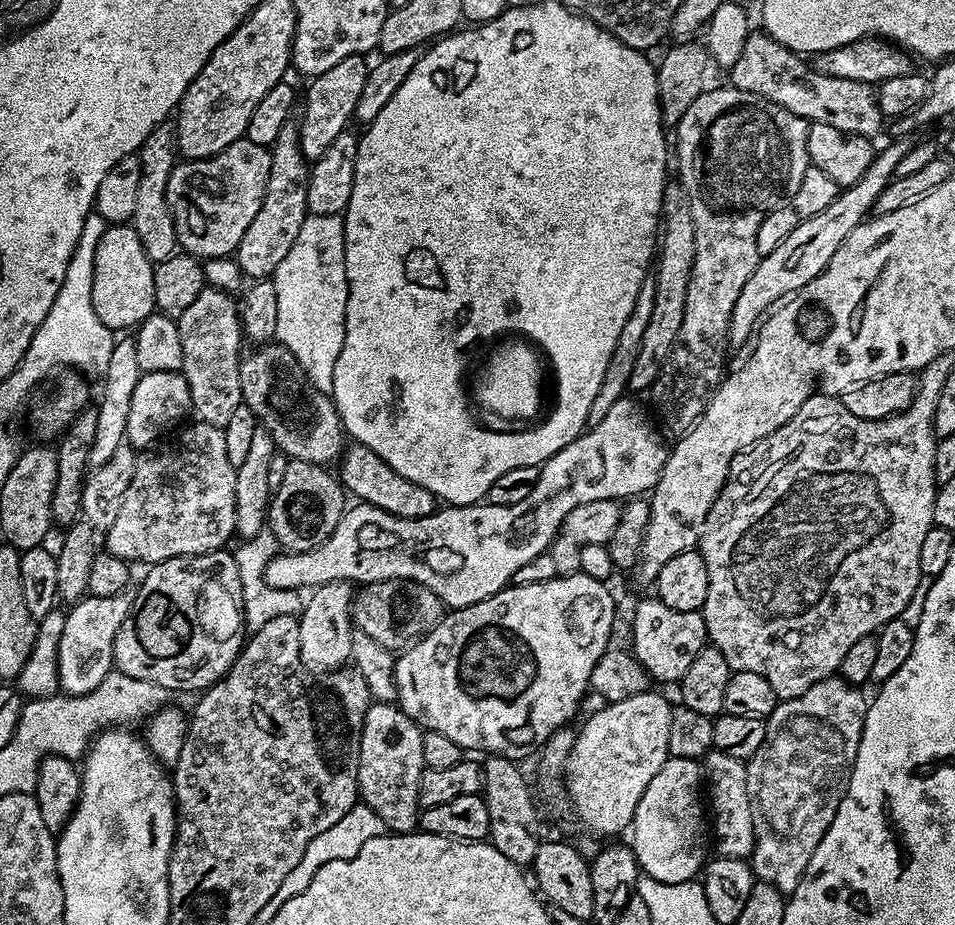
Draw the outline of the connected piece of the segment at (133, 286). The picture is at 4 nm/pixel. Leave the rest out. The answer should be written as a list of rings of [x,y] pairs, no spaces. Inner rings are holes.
[[[127,223],[109,225],[108,230],[99,239],[98,246],[95,247],[94,283],[90,292],[94,312],[105,329],[112,332],[126,328],[133,329],[155,311],[153,270],[154,265],[142,249],[138,234],[132,226]]]

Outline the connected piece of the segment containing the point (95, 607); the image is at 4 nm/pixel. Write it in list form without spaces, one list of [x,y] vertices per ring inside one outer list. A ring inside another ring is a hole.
[[[128,590],[110,598],[85,595],[67,609],[57,656],[57,678],[61,693],[70,696],[88,694],[100,685],[106,674],[114,671],[114,638],[122,622],[126,622],[126,614],[130,614],[132,597],[133,593]]]

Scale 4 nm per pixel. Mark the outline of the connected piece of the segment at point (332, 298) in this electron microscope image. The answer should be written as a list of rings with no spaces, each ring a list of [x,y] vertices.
[[[307,215],[302,222],[302,226],[298,230],[298,238],[294,242],[294,246],[290,246],[290,254],[286,254],[286,258],[282,258],[282,266],[278,266],[274,277],[276,285],[276,293],[278,294],[278,326],[276,327],[276,340],[286,350],[290,350],[290,354],[294,354],[294,358],[298,358],[298,366],[302,366],[302,370],[306,370],[306,378],[310,378],[310,382],[314,382],[314,386],[318,386],[318,390],[331,393],[334,386],[334,362],[338,362],[338,354],[342,354],[342,342],[346,338],[346,302],[348,301],[348,279],[346,278],[346,250],[344,249],[344,217],[339,216],[314,216]]]

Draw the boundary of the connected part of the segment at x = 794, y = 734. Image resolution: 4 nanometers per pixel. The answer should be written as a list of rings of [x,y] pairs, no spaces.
[[[834,675],[826,677],[822,682],[818,682],[814,686],[810,686],[810,690],[806,690],[806,694],[798,694],[798,698],[779,701],[766,721],[768,729],[766,730],[763,748],[759,748],[751,760],[747,761],[748,793],[752,795],[752,806],[756,811],[756,840],[752,844],[752,855],[750,857],[752,875],[756,880],[761,880],[770,886],[774,886],[779,892],[790,894],[798,886],[806,866],[810,866],[810,858],[814,858],[814,850],[818,850],[818,842],[822,842],[826,830],[830,830],[830,822],[834,822],[834,814],[838,810],[841,798],[844,797],[844,791],[848,788],[848,779],[856,761],[858,742],[862,738],[862,730],[864,729],[870,703],[869,697],[867,695],[864,697],[860,692],[863,691],[859,687],[849,684],[847,680],[839,675]]]

